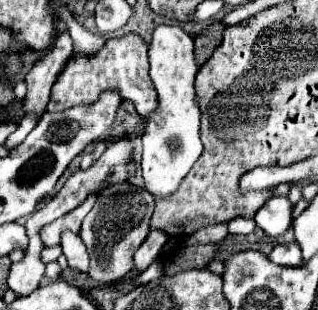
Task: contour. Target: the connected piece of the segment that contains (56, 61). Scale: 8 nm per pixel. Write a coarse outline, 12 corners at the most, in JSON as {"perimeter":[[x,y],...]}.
{"perimeter":[[70,33],[26,75],[26,115],[44,113],[50,89],[72,57]]}

